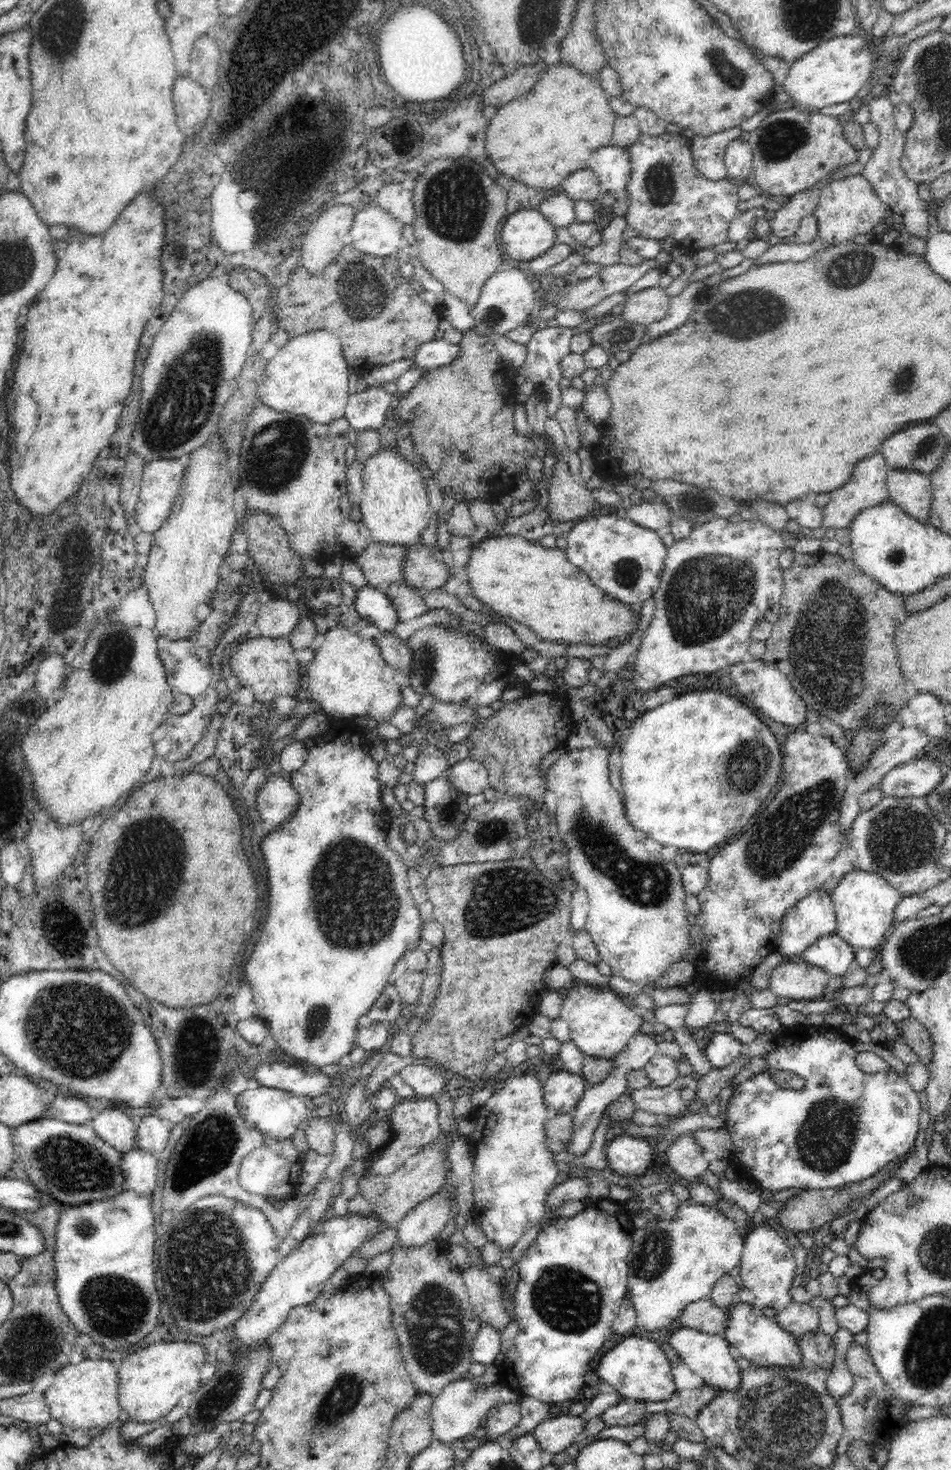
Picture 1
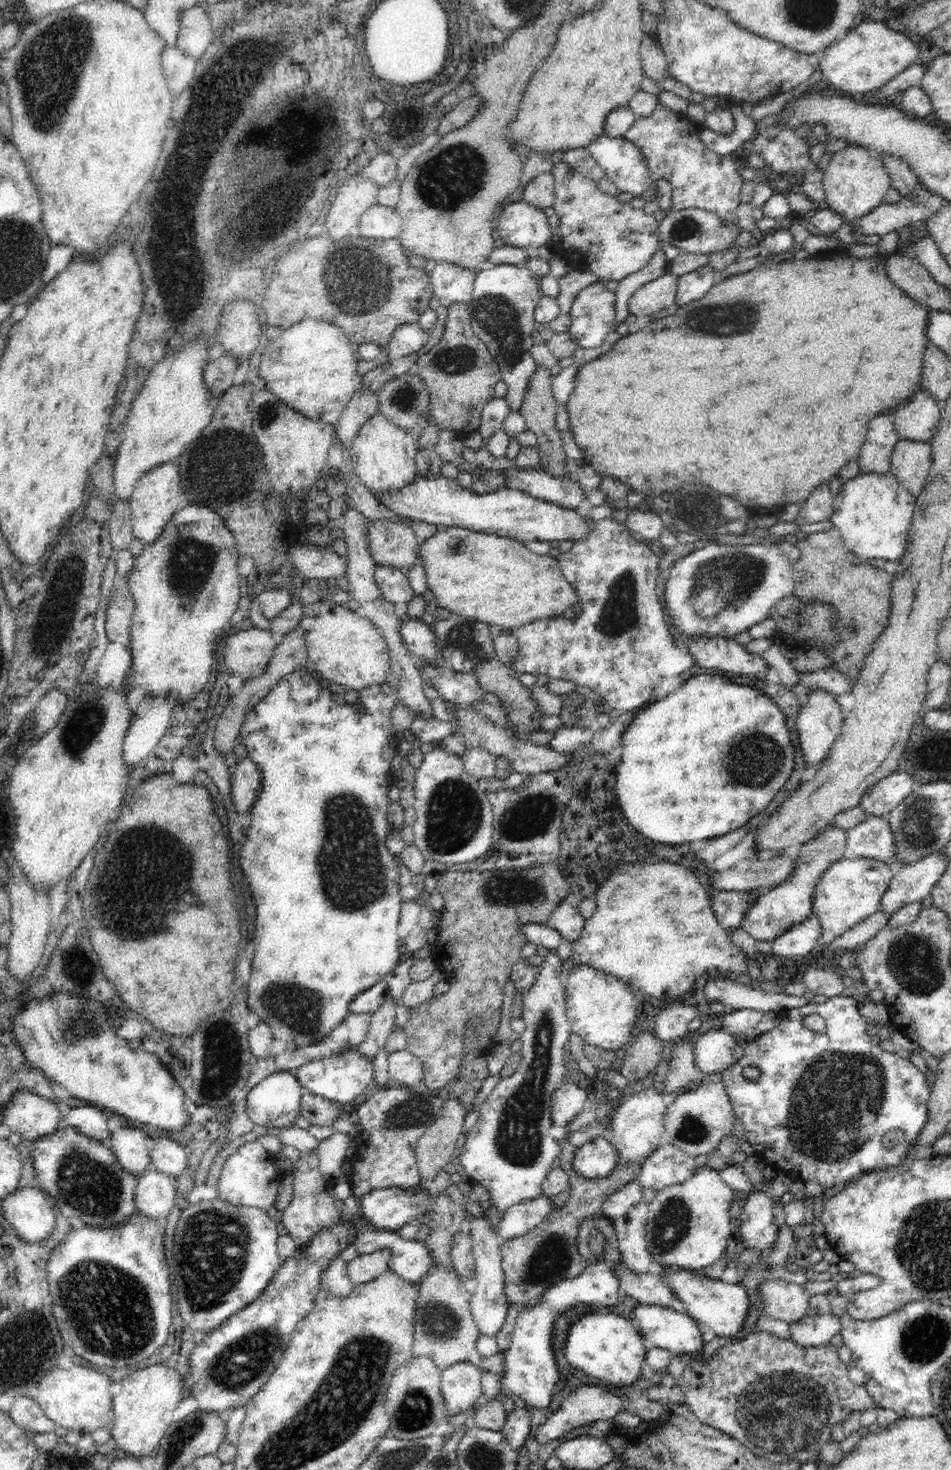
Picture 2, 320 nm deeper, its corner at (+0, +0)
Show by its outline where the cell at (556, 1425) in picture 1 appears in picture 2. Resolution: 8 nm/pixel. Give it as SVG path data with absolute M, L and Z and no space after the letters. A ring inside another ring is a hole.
M583 1385L577 1386L571 1392L561 1406L553 1412L548 1420L541 1424L536 1430L536 1442L550 1443L552 1440L558 1439L564 1435L564 1432L570 1432L573 1428L596 1422L596 1420L611 1421L614 1416L618 1416L620 1412L624 1411L629 1398L626 1395L619 1396L606 1392L597 1385Z

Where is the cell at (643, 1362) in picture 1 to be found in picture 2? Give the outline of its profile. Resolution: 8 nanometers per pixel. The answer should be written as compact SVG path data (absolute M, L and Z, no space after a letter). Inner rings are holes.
M594 1311L576 1318L570 1324L563 1353L573 1368L580 1368L594 1378L604 1379L610 1386L621 1387L630 1386L645 1374L644 1358L647 1350L635 1321L623 1315Z

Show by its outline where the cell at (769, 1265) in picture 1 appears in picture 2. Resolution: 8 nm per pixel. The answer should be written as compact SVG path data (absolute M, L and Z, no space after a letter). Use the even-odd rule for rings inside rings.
M756 1187L749 1193L739 1216L737 1235L746 1248L761 1252L773 1250L774 1242L780 1234L779 1227L774 1224L774 1202L764 1188Z

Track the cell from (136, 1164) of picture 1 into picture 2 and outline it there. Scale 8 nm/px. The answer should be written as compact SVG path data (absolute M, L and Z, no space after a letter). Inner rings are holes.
M144 1170L137 1176L135 1209L148 1218L166 1218L175 1204L175 1177L157 1170Z

